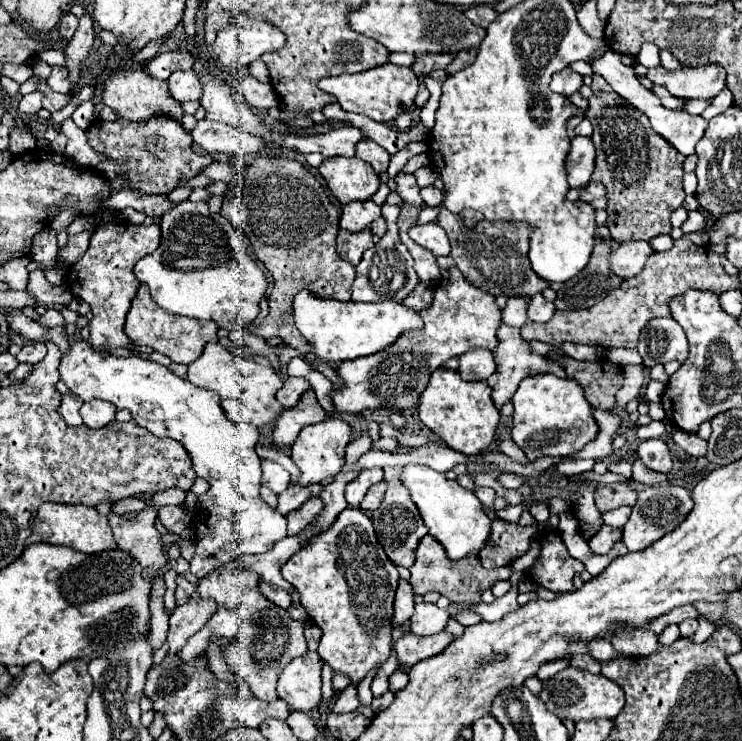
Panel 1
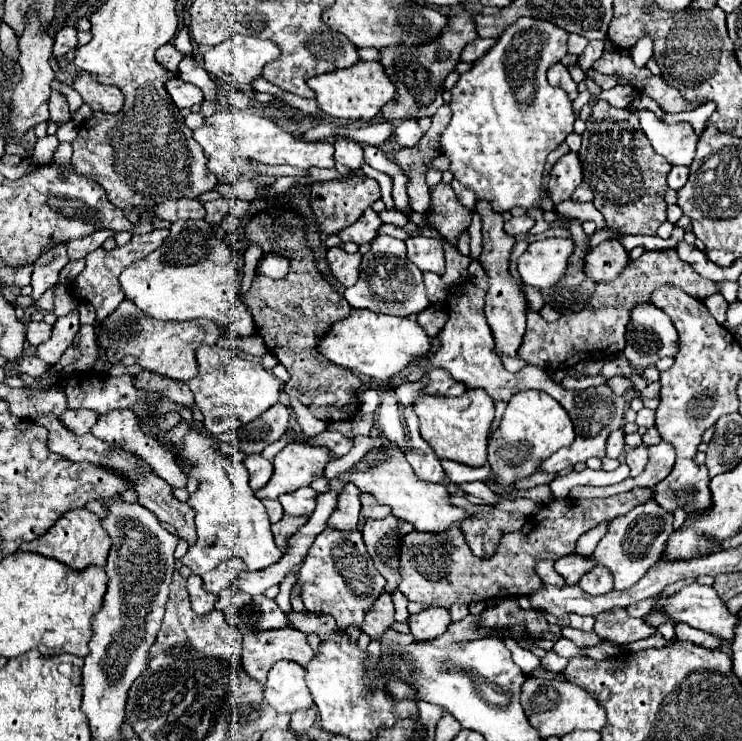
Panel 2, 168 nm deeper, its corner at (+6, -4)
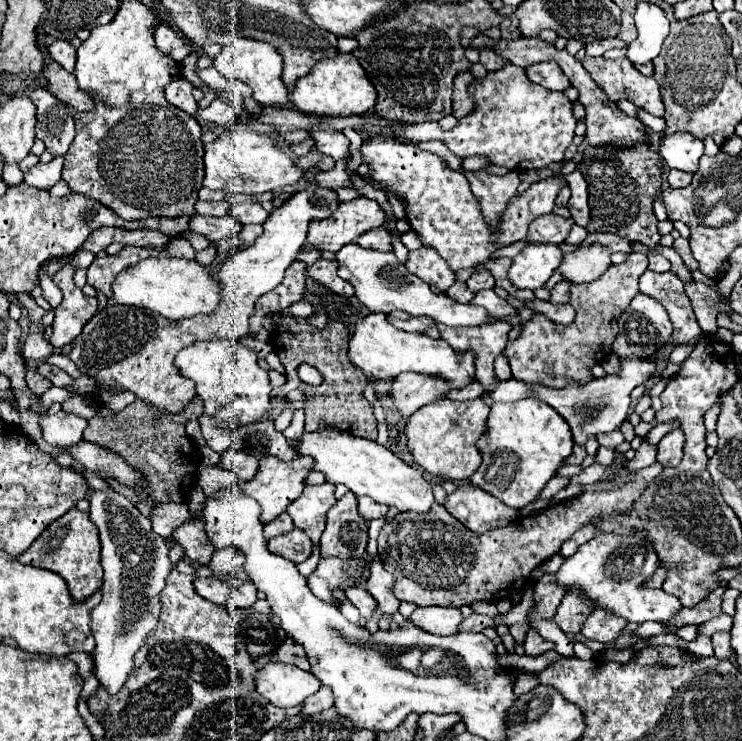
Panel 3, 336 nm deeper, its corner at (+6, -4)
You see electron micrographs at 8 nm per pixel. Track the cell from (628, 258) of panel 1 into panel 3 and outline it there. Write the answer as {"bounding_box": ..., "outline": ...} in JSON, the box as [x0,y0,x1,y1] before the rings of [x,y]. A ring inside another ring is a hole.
{"bounding_box":[558,244,610,282],"outline":[[[600,244],[582,246],[580,250],[566,254],[558,266],[558,272],[568,282],[592,282],[610,266],[610,250]]]}

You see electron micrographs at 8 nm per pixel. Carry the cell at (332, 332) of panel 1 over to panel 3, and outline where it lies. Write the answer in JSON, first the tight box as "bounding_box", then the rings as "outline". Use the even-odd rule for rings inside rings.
{"bounding_box":[348,314,476,390],"outline":[[[370,314],[356,322],[356,330],[350,338],[350,350],[348,350],[350,362],[364,370],[366,376],[372,376],[376,380],[394,378],[402,372],[420,372],[426,376],[438,376],[450,384],[454,390],[466,388],[470,382],[476,380],[476,366],[474,366],[474,352],[456,352],[452,346],[438,338],[432,340],[426,334],[410,334],[396,330],[392,324],[388,324],[386,314]]]}

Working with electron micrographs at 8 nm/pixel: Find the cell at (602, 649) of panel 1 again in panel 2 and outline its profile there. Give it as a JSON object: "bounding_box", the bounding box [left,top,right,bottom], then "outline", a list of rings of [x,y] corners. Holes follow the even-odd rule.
{"bounding_box":[541,650,568,673],"outline":[[[551,650],[541,659],[541,666],[548,672],[557,673],[565,668],[568,660],[559,657],[554,650]]]}

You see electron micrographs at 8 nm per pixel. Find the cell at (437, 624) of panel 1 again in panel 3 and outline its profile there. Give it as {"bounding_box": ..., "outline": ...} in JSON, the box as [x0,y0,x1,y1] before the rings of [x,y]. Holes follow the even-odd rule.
{"bounding_box":[410,606,462,636],"outline":[[[428,606],[428,608],[416,608],[410,616],[422,630],[438,636],[456,634],[462,618],[460,608],[440,608],[440,606]]]}

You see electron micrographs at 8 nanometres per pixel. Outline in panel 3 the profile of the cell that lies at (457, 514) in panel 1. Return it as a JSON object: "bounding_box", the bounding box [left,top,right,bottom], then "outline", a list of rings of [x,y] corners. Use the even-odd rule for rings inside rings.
{"bounding_box":[290,426,432,512],"outline":[[[324,426],[314,432],[304,432],[290,444],[298,456],[312,456],[314,466],[326,476],[326,482],[344,484],[356,496],[370,496],[378,504],[396,506],[400,512],[428,512],[432,506],[432,486],[424,480],[422,472],[404,464],[388,448],[378,442],[356,438],[350,432],[338,430],[336,426]]]}

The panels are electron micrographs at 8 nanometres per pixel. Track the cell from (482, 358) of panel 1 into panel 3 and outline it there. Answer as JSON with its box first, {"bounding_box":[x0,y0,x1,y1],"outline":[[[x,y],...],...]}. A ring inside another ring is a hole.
{"bounding_box":[388,372,450,418],"outline":[[[408,372],[408,374],[400,374],[394,378],[392,388],[388,390],[388,396],[394,398],[396,408],[402,412],[404,418],[408,418],[424,404],[444,398],[446,390],[450,390],[450,386],[446,386],[444,380]]]}

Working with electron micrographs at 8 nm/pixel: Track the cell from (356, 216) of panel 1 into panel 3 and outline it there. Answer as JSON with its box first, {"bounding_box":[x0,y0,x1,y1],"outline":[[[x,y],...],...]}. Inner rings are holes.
{"bounding_box":[356,226,392,252],"outline":[[[384,226],[382,228],[374,228],[374,232],[366,232],[366,236],[358,238],[356,242],[362,248],[380,250],[380,252],[392,252],[392,236]]]}

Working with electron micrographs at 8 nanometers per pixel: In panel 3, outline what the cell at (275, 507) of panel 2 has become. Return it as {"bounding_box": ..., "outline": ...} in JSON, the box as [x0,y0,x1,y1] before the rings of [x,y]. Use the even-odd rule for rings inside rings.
{"bounding_box":[264,512,294,540],"outline":[[[284,512],[282,518],[278,518],[276,522],[268,524],[268,526],[264,528],[264,536],[270,540],[270,538],[276,538],[276,536],[280,536],[280,534],[288,534],[288,532],[292,532],[292,530],[294,530],[294,522],[292,522],[290,516]]]}

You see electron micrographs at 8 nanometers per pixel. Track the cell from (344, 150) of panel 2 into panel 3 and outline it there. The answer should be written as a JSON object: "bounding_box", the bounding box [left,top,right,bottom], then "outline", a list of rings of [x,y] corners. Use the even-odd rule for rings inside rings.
{"bounding_box":[310,128,350,160],"outline":[[[312,128],[312,130],[310,130],[310,138],[314,138],[316,148],[318,148],[322,154],[332,156],[334,160],[342,158],[342,156],[348,152],[348,148],[350,148],[348,138],[346,138],[342,132],[332,130],[332,128],[324,128],[324,130]]]}

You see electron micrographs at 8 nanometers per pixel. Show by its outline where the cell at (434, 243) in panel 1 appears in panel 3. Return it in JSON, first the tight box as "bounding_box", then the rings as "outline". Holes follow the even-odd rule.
{"bounding_box":[406,246,456,292],"outline":[[[424,246],[410,252],[406,268],[424,282],[436,286],[440,292],[446,292],[456,282],[456,274],[450,270],[446,260],[442,260],[434,250]]]}

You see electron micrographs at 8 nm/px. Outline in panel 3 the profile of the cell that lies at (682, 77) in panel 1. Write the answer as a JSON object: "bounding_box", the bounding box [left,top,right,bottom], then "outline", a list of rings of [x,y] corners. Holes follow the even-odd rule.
{"bounding_box":[582,56,664,116],"outline":[[[586,56],[582,60],[582,66],[586,68],[586,72],[592,76],[592,80],[604,90],[604,94],[612,100],[628,100],[640,108],[644,108],[646,112],[654,114],[654,116],[664,116],[664,104],[660,100],[660,92],[658,92],[658,82],[654,78],[642,76],[634,64],[628,58],[618,58],[618,60],[606,60],[606,58],[592,58]]]}

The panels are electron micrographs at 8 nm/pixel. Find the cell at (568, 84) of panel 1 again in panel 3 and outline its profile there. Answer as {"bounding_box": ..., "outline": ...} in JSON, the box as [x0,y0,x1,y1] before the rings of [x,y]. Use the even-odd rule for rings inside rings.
{"bounding_box":[526,62,570,90],"outline":[[[536,62],[526,68],[526,74],[534,84],[540,84],[548,90],[566,90],[570,86],[562,68],[558,68],[554,62]]]}

